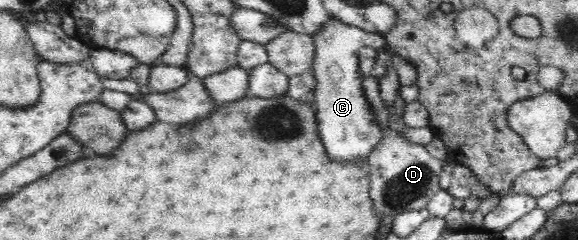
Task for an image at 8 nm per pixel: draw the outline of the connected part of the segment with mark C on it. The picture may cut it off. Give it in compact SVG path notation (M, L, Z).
M332 18L313 38L317 51L312 69L317 81L313 106L326 153L336 163L363 161L380 143L384 131L374 122L372 108L364 96L364 79L358 74L358 49L370 46L388 50L388 46L381 34L348 26L336 18Z

